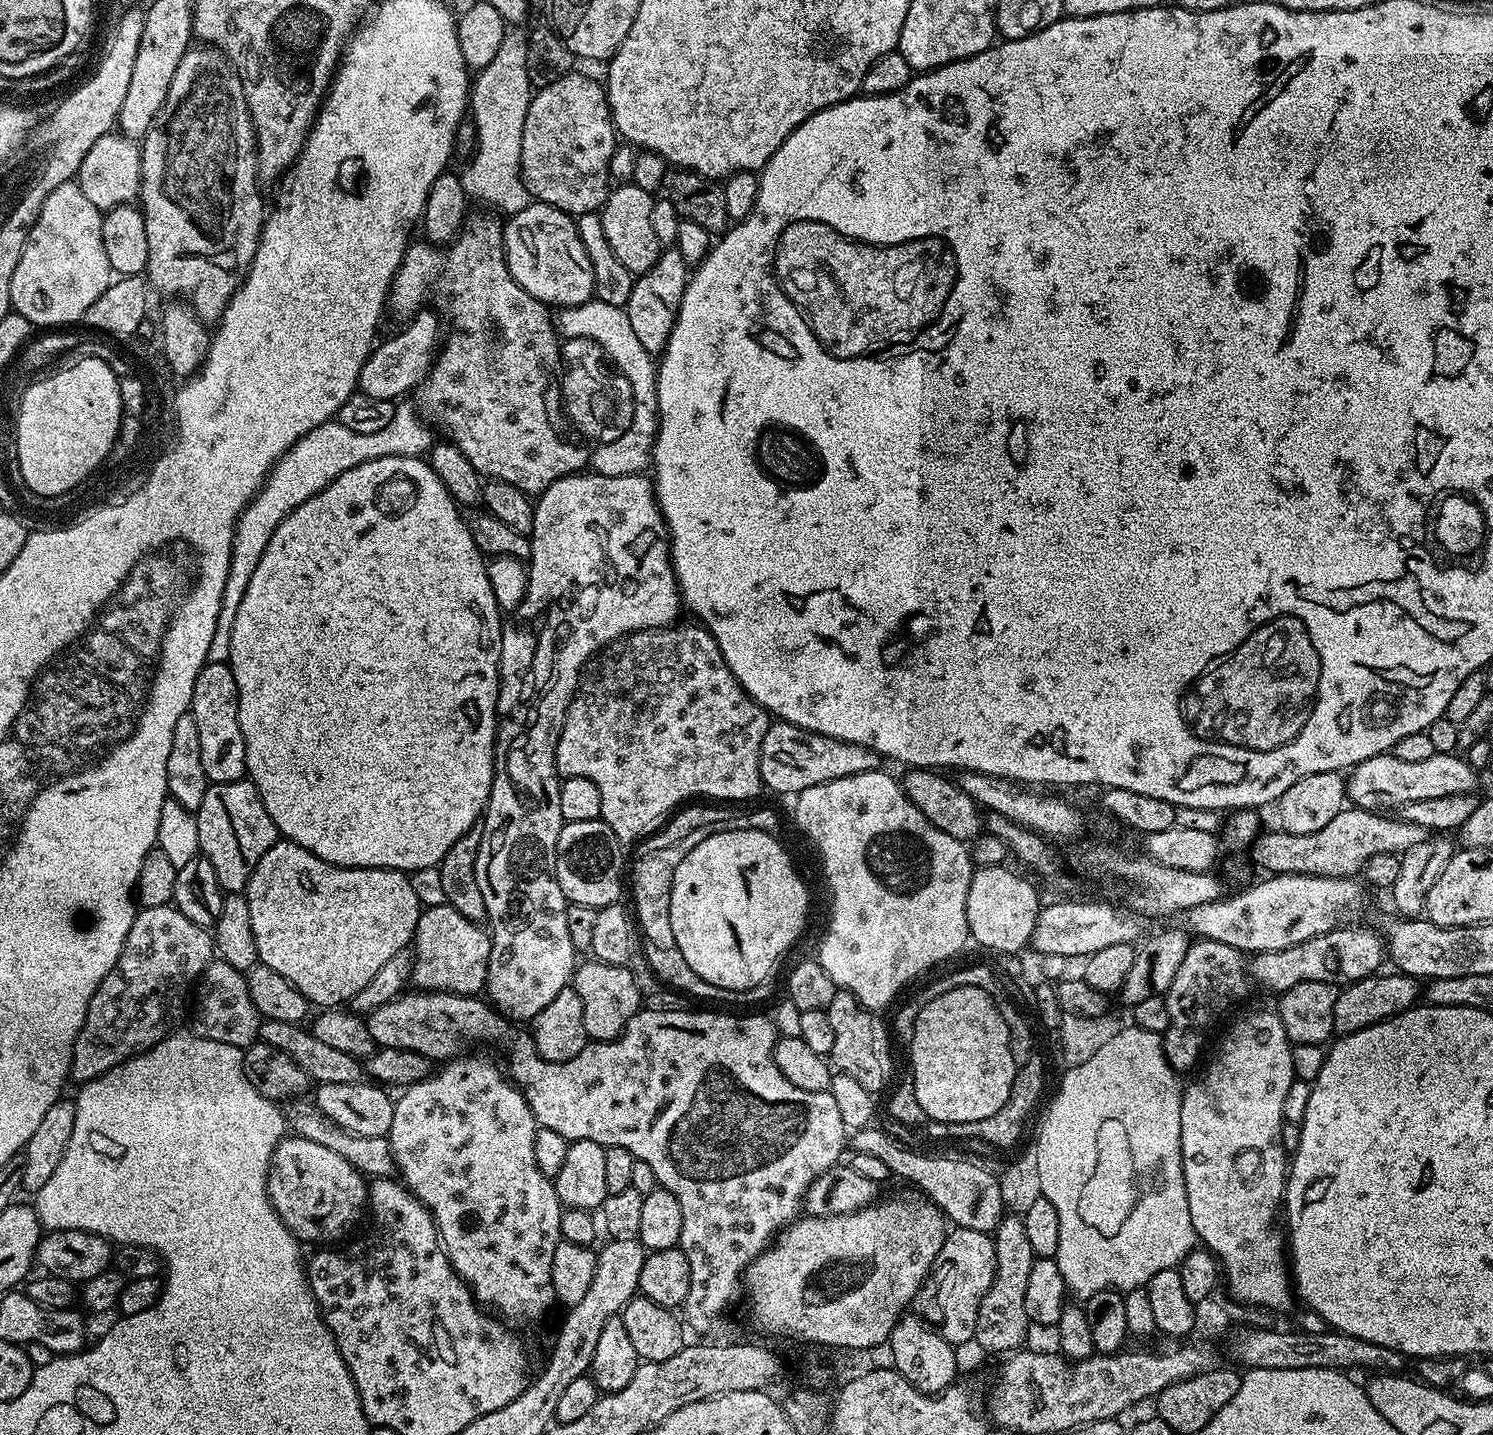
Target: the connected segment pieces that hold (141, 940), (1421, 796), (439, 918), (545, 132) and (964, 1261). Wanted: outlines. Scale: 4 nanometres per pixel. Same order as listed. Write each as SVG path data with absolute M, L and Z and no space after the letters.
M172 904L140 908L118 962L90 998L82 1030L72 1043L71 1079L87 1082L98 1078L115 1064L171 1036L179 1025L176 1023L184 1012L184 1003L189 1003L194 985L213 960L213 933L209 929L190 922Z
M1436 752L1423 762L1402 762L1402 758L1385 754L1366 758L1347 773L1349 805L1369 810L1399 809L1410 802L1423 802L1425 798L1446 798L1446 794L1475 793L1477 769L1468 765L1463 755Z
M445 902L433 908L424 908L414 937L411 983L425 992L456 992L460 996L476 996L485 991L488 983L491 949L491 935L477 921L462 918L454 906Z
M573 70L567 72L562 78L550 82L546 87L539 89L533 95L529 104L529 112L526 114L525 126L522 129L521 176L524 179L526 190L529 191L531 199L541 204L554 206L558 210L568 213L573 218L578 218L587 212L599 212L604 207L610 191L610 185L613 183L612 155L616 152L616 136L618 140L618 129L612 125L612 114L608 111L608 94L605 85L601 81L599 84L598 81L591 80L588 76L583 76L579 70Z
M953 1227L944 1237L944 1245L938 1257L945 1264L944 1277L940 1280L940 1324L939 1331L944 1340L953 1346L971 1341L976 1334L978 1306L986 1298L986 1290L994 1282L996 1255L992 1236L978 1230Z

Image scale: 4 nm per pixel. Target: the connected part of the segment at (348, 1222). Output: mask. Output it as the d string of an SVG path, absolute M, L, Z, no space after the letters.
M292 1134L276 1146L276 1154L272 1157L272 1166L268 1170L268 1197L276 1207L278 1218L282 1218L282 1222L292 1231L297 1241L309 1240L316 1244L312 1246L328 1246L333 1242L343 1241L340 1239L355 1226L360 1211L365 1211L368 1184L364 1175L350 1166L350 1162L346 1162L342 1154L334 1154L334 1150L326 1150L326 1146L318 1146L318 1142L310 1142Z

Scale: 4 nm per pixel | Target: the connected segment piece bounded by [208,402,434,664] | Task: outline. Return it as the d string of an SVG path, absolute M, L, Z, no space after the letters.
M404 402L396 404L396 413L394 418L390 418L390 423L375 434L357 434L338 422L329 422L310 430L295 440L284 451L278 463L269 470L256 497L248 502L244 513L236 519L230 574L226 574L226 587L222 590L222 606L218 614L218 626L214 630L214 642L210 642L208 663L223 664L227 661L230 654L230 630L234 630L234 614L238 614L242 594L246 594L250 574L254 574L254 566L258 566L258 558L262 558L266 542L270 542L270 534L274 534L276 527L289 514L314 498L314 494L326 490L326 486L330 486L330 482L334 482L338 474L346 474L346 470L354 470L354 466L362 466L362 462L391 456L423 457L431 449L434 443L433 429L413 405L412 409L410 405L402 403Z

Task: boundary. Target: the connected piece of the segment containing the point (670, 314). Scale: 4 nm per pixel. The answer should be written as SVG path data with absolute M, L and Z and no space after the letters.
M668 246L661 251L658 262L654 262L650 270L633 279L626 311L638 342L646 346L648 353L663 353L664 347L668 345L672 327L678 318L682 294L688 285L689 275L690 265L684 261L676 247Z

